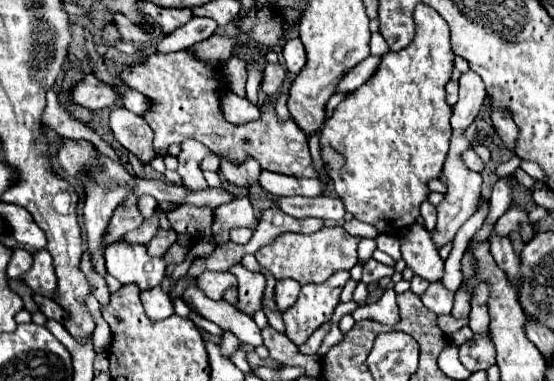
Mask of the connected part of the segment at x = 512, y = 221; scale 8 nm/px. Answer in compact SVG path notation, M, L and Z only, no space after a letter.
M513 206L495 222L495 234L509 236L511 232L521 232L524 243L529 242L535 234L534 230L531 230L529 216L523 210L513 208Z

